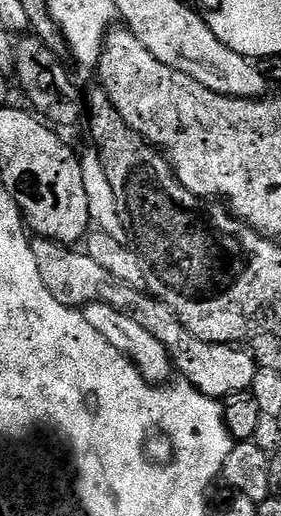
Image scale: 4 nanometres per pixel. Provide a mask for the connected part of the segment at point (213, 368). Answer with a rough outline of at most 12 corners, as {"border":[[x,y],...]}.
{"border":[[34,236],[44,288],[60,304],[108,304],[166,346],[204,396],[249,391],[249,350],[205,342],[168,304],[116,280],[73,245]]}

